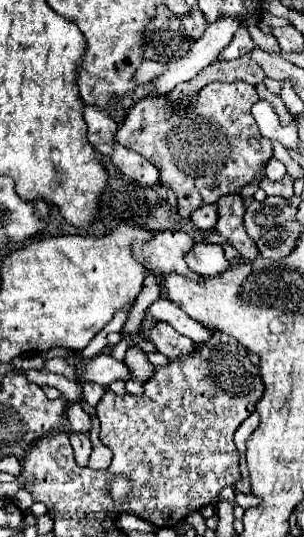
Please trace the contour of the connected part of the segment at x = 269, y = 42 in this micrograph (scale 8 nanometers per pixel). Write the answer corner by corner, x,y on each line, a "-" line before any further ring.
250,24
248,30
250,30
254,42
256,42
262,50
266,50
266,52
270,52
270,54
280,54
280,46
278,46
278,42
276,42
274,36
266,36
256,24

